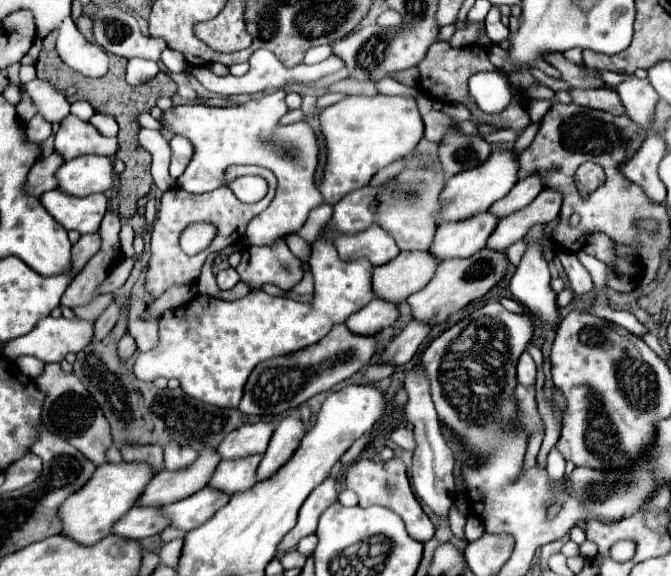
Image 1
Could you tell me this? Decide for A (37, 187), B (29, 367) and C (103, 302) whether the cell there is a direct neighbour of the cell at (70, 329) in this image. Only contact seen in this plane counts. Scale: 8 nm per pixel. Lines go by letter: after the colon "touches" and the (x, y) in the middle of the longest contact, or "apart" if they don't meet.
A: apart
B: touches (32, 356)
C: touches (85, 319)

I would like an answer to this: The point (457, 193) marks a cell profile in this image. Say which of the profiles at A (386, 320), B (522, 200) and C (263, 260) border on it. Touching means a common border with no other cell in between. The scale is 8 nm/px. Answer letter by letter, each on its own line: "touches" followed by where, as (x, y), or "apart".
A: apart
B: touches (503, 196)
C: apart

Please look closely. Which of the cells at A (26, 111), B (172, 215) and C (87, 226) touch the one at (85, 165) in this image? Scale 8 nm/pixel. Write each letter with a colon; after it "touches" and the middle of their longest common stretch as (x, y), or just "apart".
A: apart
B: apart
C: touches (78, 195)

